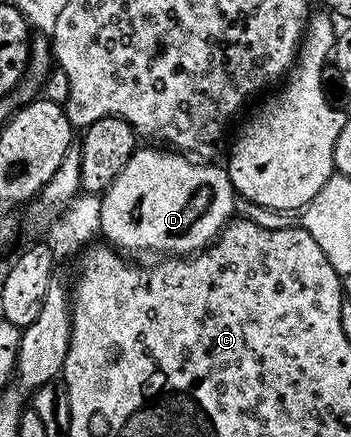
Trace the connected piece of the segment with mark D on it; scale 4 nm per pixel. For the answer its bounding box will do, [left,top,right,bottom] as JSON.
[100,145,235,257]

